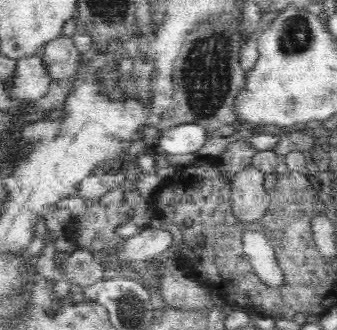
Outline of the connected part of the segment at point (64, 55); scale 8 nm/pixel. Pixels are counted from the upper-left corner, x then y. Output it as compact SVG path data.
M62 35L54 41L47 42L39 54L52 81L70 78L80 68L82 60L82 54L78 52L74 42L70 37Z

